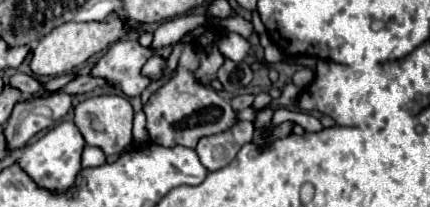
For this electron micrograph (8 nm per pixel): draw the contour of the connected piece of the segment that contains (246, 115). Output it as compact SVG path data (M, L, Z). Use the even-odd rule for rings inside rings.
M185 45L175 77L171 77L157 93L153 93L151 99L147 101L147 105L143 107L143 111L147 115L149 137L157 145L163 145L163 147L181 145L181 147L195 149L199 139L203 139L203 137L211 137L211 135L229 131L239 121L254 121L257 111L252 106L237 113L237 111L233 111L231 103L227 99L223 99L213 87L197 83L193 79L193 73L197 67L199 67L199 51L195 49L195 45Z

